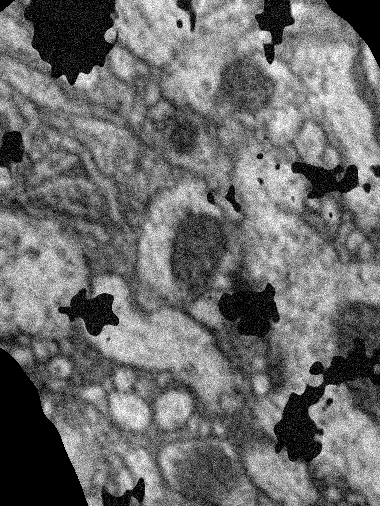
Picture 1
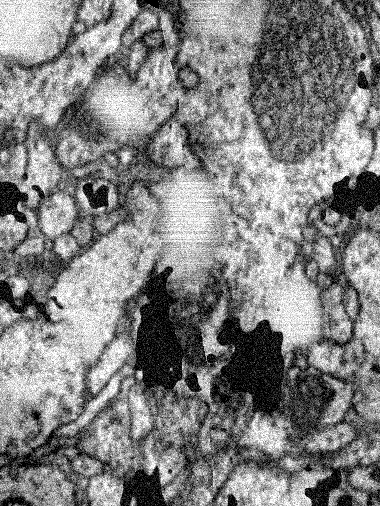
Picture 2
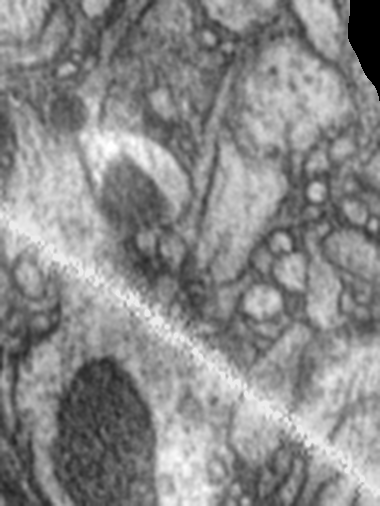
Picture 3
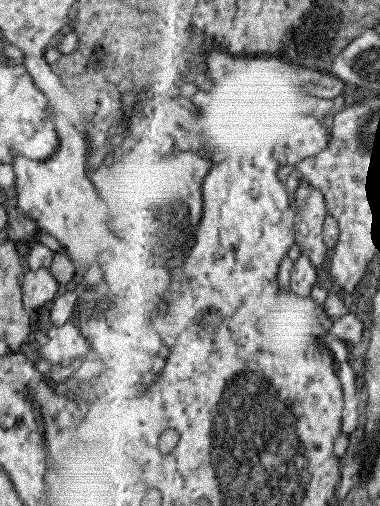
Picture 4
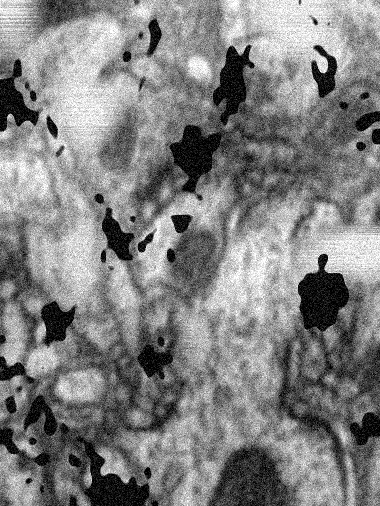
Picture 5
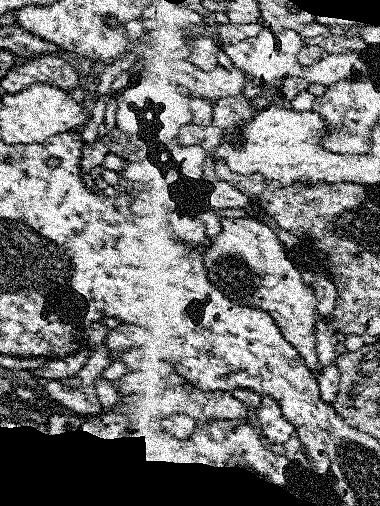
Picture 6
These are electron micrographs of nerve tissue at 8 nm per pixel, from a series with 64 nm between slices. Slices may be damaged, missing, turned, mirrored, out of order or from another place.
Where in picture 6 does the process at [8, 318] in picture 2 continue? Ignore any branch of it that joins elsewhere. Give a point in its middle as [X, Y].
[292, 87]

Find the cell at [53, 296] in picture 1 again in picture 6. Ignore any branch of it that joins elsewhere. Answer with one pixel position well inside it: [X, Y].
[351, 107]

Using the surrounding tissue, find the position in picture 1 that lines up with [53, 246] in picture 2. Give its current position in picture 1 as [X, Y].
[112, 383]

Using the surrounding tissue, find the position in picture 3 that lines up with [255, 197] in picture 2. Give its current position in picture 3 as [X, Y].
[117, 318]

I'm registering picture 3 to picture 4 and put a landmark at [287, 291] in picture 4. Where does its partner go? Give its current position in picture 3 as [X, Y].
[45, 285]

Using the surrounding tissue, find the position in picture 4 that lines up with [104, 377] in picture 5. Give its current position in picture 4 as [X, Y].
[93, 330]

